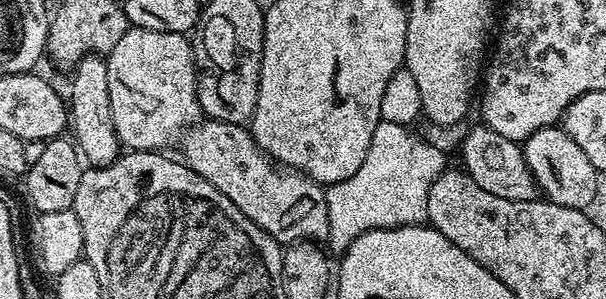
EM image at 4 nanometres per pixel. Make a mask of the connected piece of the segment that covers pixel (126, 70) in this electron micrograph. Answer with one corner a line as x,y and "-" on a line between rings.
134,26
111,48
105,63
111,120
126,151
168,151
168,146
202,117
197,99
197,66
186,35

